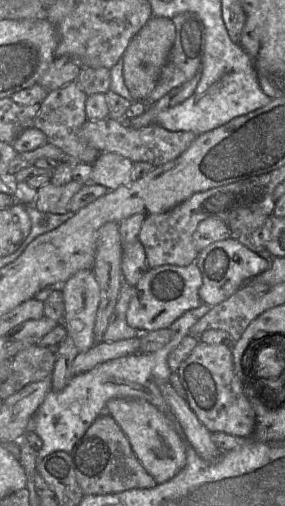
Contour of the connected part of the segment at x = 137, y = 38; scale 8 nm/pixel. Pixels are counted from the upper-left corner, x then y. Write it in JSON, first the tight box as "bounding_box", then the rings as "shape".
{"bounding_box":[123,16,175,101],"shape":[[[152,16],[129,42],[123,56],[124,83],[135,101],[145,101],[155,88],[175,40],[172,19]]]}

